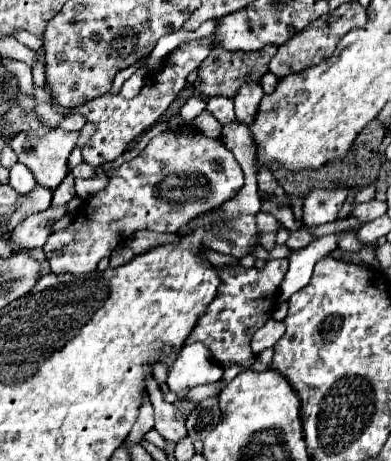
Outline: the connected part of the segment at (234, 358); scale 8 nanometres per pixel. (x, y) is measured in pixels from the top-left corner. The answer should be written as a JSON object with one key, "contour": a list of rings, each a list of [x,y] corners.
{"contour":[[[269,260],[263,270],[257,268],[245,270],[243,266],[221,268],[219,270],[221,286],[217,290],[217,298],[209,304],[207,314],[197,322],[187,344],[207,342],[213,358],[223,368],[231,364],[251,368],[255,362],[255,354],[251,350],[251,338],[271,318],[277,302],[277,290],[281,280],[285,278],[287,268],[289,268],[287,260]]]}

